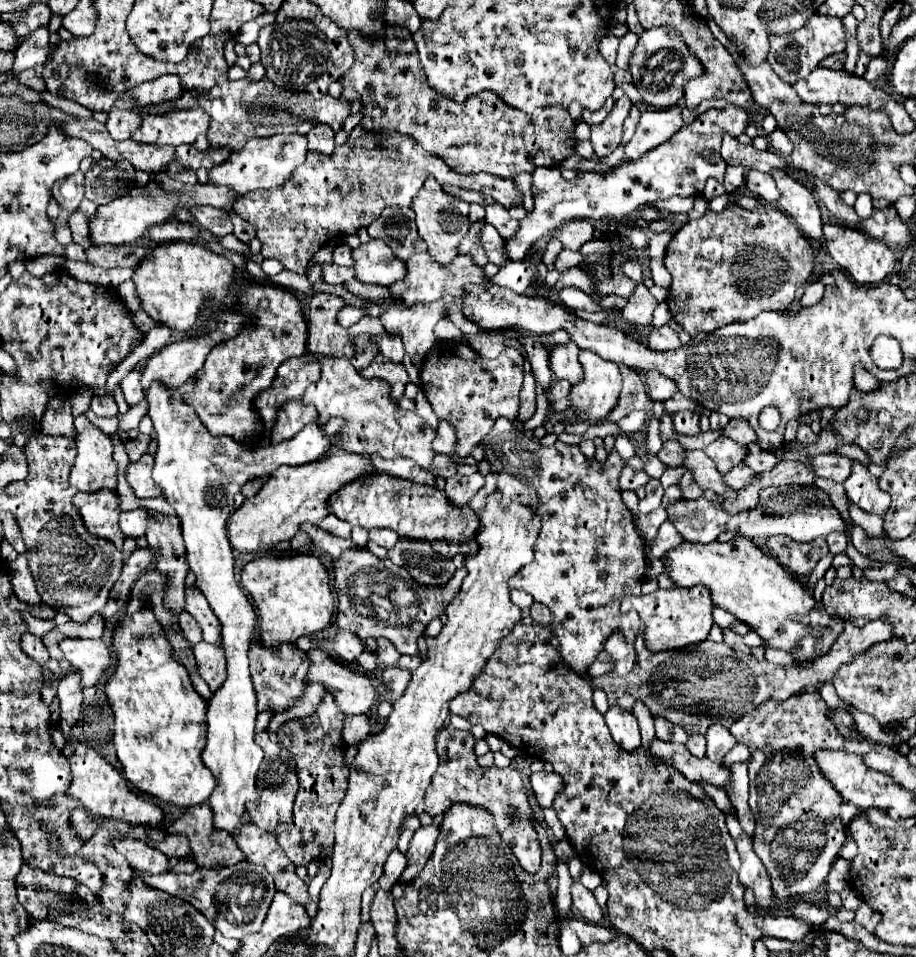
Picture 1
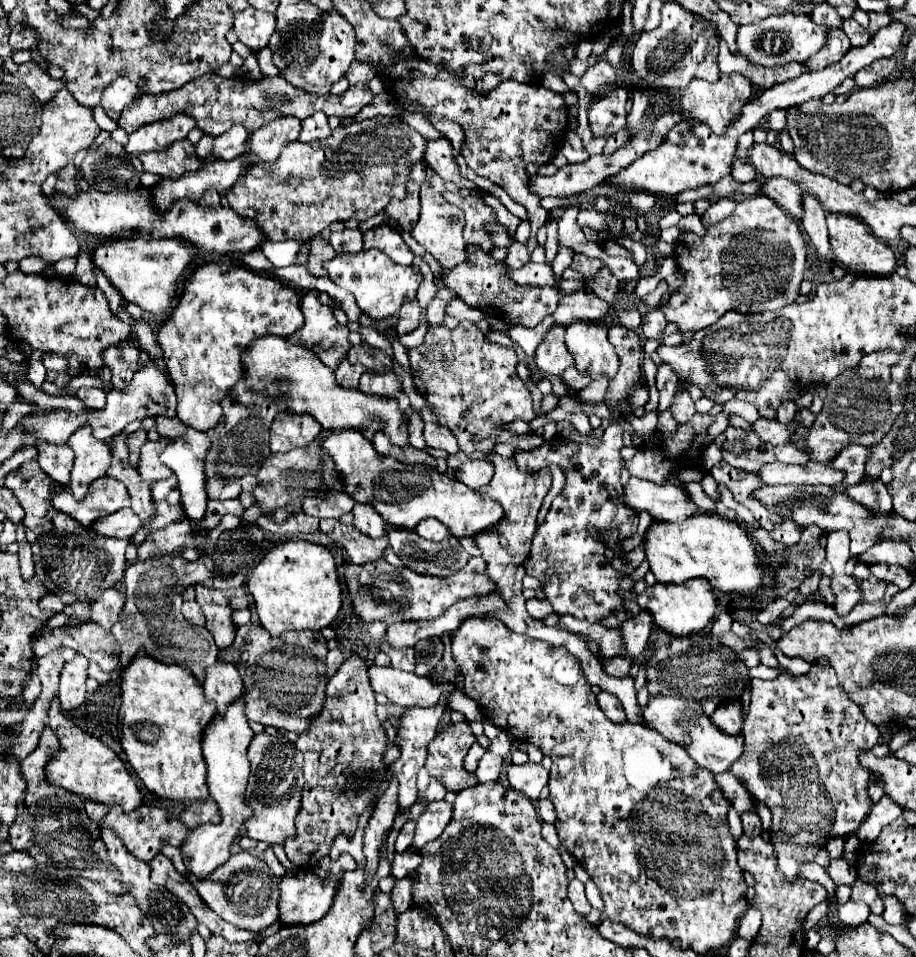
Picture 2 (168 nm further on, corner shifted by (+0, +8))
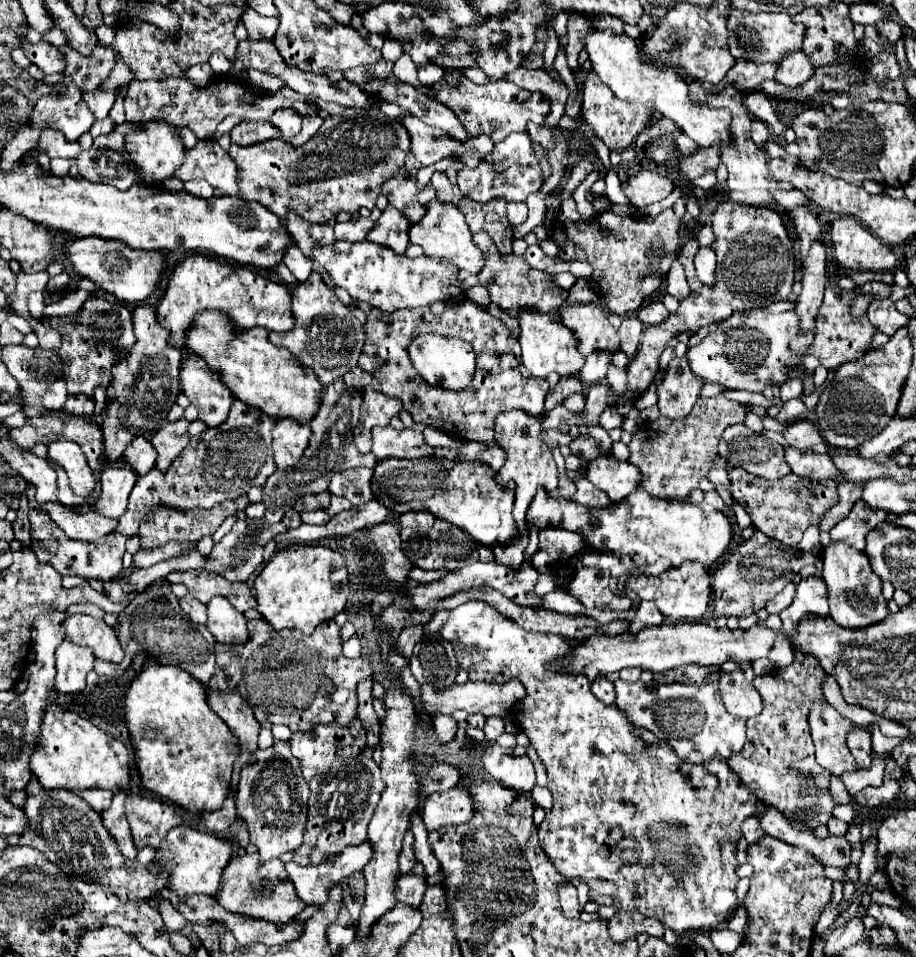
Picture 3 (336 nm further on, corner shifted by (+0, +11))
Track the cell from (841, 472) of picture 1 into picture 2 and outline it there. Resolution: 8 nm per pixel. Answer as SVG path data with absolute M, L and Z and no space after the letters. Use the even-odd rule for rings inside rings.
M848 446L842 450L842 454L838 454L830 464L842 472L846 472L843 482L832 487L832 491L836 493L843 493L848 486L854 485L864 476L866 470L866 462L870 458L868 448L862 446Z

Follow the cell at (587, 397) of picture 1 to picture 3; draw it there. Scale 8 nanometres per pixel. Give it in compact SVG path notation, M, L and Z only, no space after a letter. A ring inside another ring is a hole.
M594 303L572 305L568 309L560 309L562 323L568 329L574 329L578 337L578 351L582 355L598 353L606 349L608 353L618 351L618 333L608 323L608 315L602 307Z

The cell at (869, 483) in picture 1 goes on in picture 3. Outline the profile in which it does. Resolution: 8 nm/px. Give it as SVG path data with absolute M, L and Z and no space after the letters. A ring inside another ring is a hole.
M860 499L850 509L848 517L840 519L830 529L830 537L834 541L846 541L848 545L852 545L856 549L864 549L866 533L870 533L870 529L880 525L884 519L886 519L886 511L884 509L876 509L876 511L874 509L866 509L866 505L862 505L862 499Z

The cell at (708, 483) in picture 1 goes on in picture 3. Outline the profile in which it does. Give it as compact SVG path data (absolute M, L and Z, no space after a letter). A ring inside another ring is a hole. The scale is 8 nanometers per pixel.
M732 467L728 471L728 479L732 485L732 497L748 509L752 523L764 531L768 537L784 543L784 545L798 545L802 533L810 525L820 525L826 511L830 511L838 503L838 493L834 481L810 481L810 479L796 479L790 487L780 487L772 481L754 477L746 469Z

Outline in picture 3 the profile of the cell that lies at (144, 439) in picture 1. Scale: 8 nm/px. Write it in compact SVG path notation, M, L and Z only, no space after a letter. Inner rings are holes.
M136 435L132 439L132 443L126 447L124 451L124 459L140 473L148 473L152 467L154 467L154 461L156 461L156 453L154 453L154 447L150 445L150 441L144 437L144 435Z

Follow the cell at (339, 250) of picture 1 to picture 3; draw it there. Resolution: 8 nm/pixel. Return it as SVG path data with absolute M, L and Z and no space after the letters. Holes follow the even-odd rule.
M360 217L356 223L336 223L334 225L334 233L336 233L336 239L344 239L344 241L352 241L352 243L358 243L358 241L364 241L366 239L366 233L374 227L374 223L370 219L364 219Z

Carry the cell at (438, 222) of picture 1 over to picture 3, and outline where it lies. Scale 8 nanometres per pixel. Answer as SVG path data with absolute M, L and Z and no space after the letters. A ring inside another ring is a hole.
M434 197L430 203L426 203L426 215L410 225L410 241L418 243L426 255L440 257L446 261L452 261L458 265L460 279L466 279L470 275L476 275L484 267L484 255L482 251L472 243L472 233L468 231L468 225L464 223L462 211L458 211L452 203L444 203L438 197Z

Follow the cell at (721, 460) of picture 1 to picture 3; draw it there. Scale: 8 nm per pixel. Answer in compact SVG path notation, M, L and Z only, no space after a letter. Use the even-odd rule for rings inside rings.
M730 425L724 429L718 443L718 455L732 467L748 467L764 479L780 479L790 473L784 461L784 447L746 425Z

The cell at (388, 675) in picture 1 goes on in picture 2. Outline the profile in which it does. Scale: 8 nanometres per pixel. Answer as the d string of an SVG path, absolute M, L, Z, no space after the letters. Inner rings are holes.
M388 648L386 654L392 660L392 666L398 670L406 670L406 672L414 672L414 648Z

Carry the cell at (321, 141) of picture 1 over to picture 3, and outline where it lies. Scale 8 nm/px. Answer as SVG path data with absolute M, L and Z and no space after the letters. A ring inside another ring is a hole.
M306 115L304 121L302 121L302 131L298 133L298 137L294 137L294 141L290 141L294 147L298 145L304 145L320 127L322 127L324 119L320 115Z

